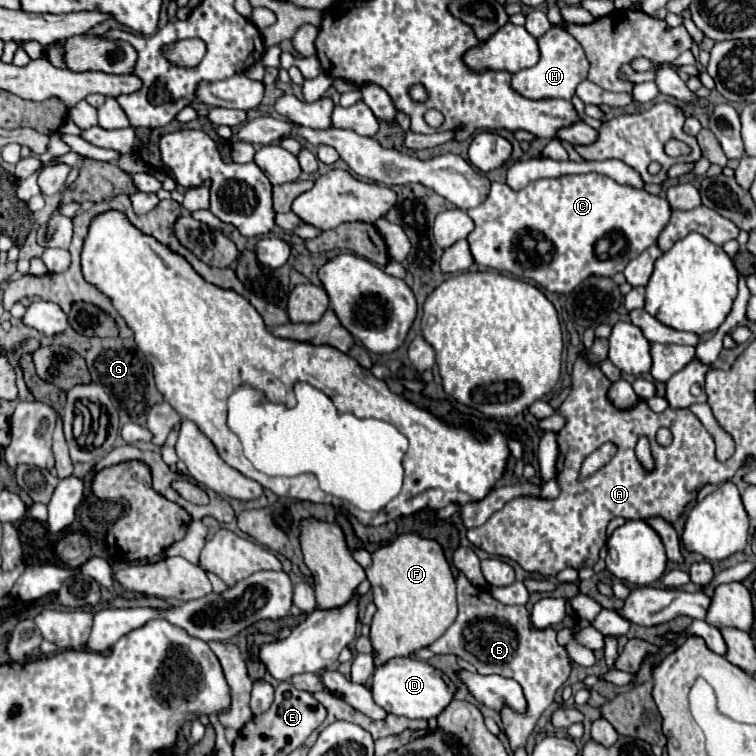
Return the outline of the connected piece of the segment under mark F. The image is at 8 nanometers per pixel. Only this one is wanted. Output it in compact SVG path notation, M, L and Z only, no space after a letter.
M404 533L388 545L378 547L372 553L372 567L366 569L366 577L372 583L374 603L378 607L370 625L376 665L392 657L408 657L412 651L434 643L456 619L456 581L440 543L434 539L424 539L418 533Z

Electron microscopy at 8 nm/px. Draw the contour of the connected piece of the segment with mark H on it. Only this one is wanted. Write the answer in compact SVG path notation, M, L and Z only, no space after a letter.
M552 27L548 33L544 33L538 39L538 45L540 45L540 61L534 67L522 69L512 75L514 91L518 91L526 99L550 99L550 97L572 99L576 85L588 77L590 69L584 49L568 31L558 27Z

